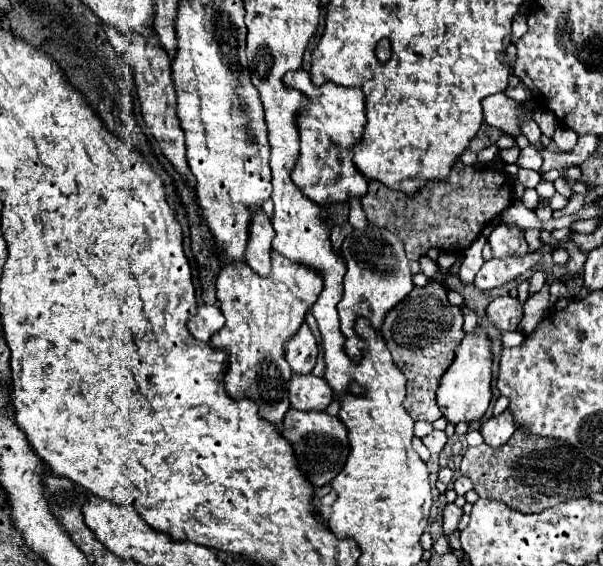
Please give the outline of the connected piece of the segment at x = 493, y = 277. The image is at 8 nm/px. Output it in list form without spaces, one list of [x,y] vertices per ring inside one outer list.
[[[545,244],[537,252],[531,252],[531,254],[523,256],[523,258],[503,258],[503,260],[501,258],[491,258],[489,262],[485,262],[481,266],[481,270],[477,272],[473,284],[475,284],[477,290],[491,290],[491,288],[503,286],[509,280],[513,280],[513,278],[529,272],[549,252],[553,252],[553,246]]]

